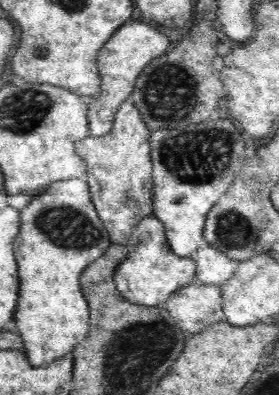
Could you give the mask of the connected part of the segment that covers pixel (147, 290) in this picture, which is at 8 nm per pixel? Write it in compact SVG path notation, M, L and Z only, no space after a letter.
M154 216L141 220L134 228L128 256L115 268L113 280L116 289L131 304L162 306L170 295L196 282L195 262L189 257L180 258L173 254L165 230L166 227Z

